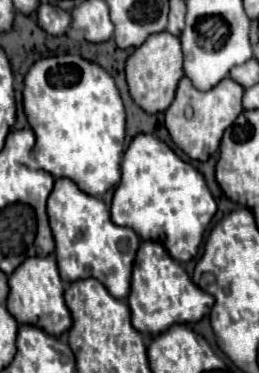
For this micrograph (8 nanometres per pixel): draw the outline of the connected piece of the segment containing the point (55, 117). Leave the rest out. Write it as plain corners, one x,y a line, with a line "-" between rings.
73,54
40,59
24,77
22,103
28,123
36,135
34,155
44,171
52,177
70,177
84,193
90,195
104,195
120,181
126,113
114,79
102,67

